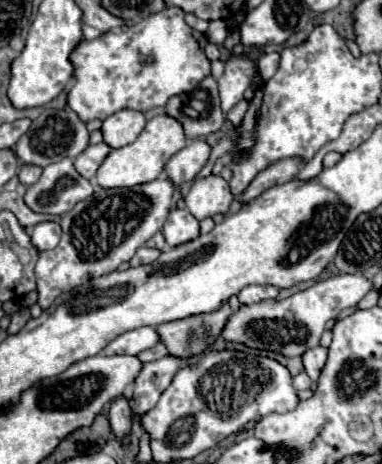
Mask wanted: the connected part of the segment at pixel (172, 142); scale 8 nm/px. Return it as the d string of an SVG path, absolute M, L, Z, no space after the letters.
M167 113L155 115L153 119L147 121L145 129L131 145L125 145L121 149L113 149L105 157L105 161L101 163L101 167L97 171L97 181L105 189L133 187L133 185L149 183L163 173L163 165L167 163L167 159L171 155L175 155L177 151L181 151L185 145L187 145L187 137L185 137L185 131L181 129L181 123L173 117L169 117Z

